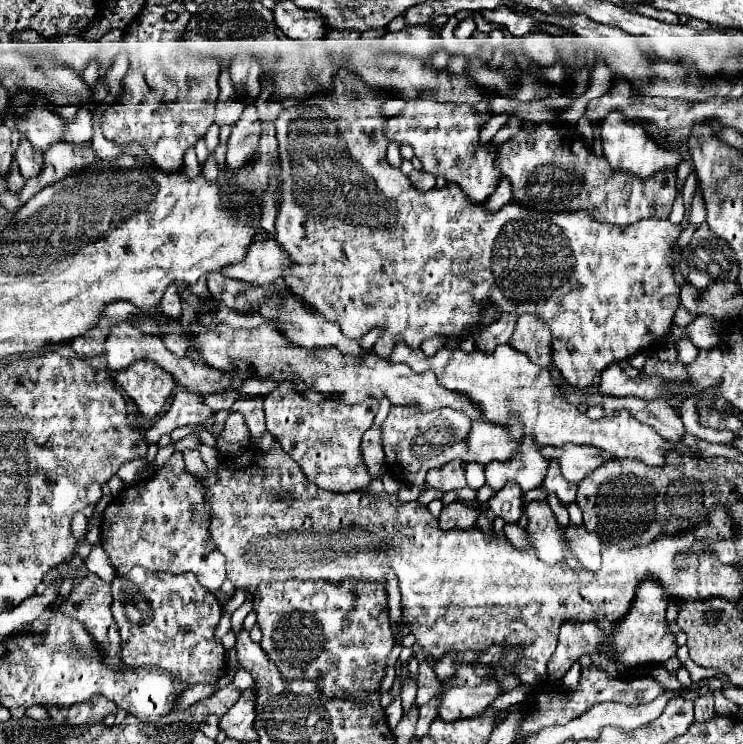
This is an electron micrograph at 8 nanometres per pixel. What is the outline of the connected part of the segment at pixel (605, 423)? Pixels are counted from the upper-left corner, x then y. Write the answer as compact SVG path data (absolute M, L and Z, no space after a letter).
M401 336L395 338L393 352L389 356L391 362L405 362L413 368L413 372L431 370L437 376L437 382L451 392L457 392L483 412L487 422L499 422L501 426L507 424L509 416L517 416L525 436L533 436L539 440L539 446L565 446L565 444L585 444L597 446L601 450L613 452L615 458L631 458L641 460L647 464L663 464L663 454L669 448L691 452L683 444L671 444L661 438L649 426L639 424L635 418L627 414L617 414L613 420L589 420L581 414L575 406L571 406L559 392L557 386L551 382L547 368L537 366L531 362L527 354L521 354L509 344L501 344L495 352L487 354L479 348L473 352L463 352L461 348L449 350L441 348L435 356L425 356L421 348L409 348Z

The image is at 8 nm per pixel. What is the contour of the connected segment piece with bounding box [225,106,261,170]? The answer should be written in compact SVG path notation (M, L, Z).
M245 106L243 114L241 114L241 120L235 122L231 128L231 136L229 136L229 142L227 142L227 168L229 170L235 170L239 166L243 166L249 156L255 152L257 148L257 138L253 138L253 128L257 132L257 128L261 130L261 126L257 124L259 120L255 118L255 124L253 124L253 108L255 106Z

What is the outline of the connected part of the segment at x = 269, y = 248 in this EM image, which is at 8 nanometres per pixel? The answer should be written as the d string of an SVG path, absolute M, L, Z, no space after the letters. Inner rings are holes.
M265 240L265 242L253 242L245 258L237 264L225 266L223 274L251 284L271 284L283 278L283 272L291 268L293 262L289 254L275 240Z

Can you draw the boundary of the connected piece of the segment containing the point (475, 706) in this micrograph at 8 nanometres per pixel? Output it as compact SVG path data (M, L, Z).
M473 664L457 666L455 682L447 682L443 690L443 702L439 706L439 718L451 722L459 718L481 716L493 700L501 696L499 680L489 676L477 676Z

